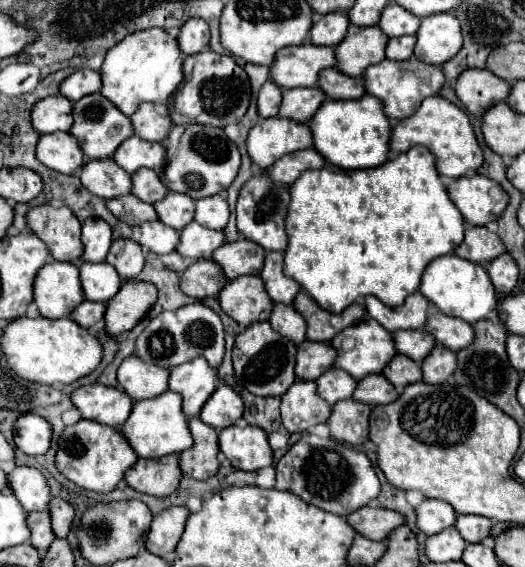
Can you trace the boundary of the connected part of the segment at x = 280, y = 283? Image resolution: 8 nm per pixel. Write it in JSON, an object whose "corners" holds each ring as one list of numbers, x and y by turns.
{"corners":[[268,252,266,260,264,260,264,268,260,272,260,278,264,280,266,292,274,302,292,304,300,286,292,278,284,276,282,262,284,262,284,252]]}

